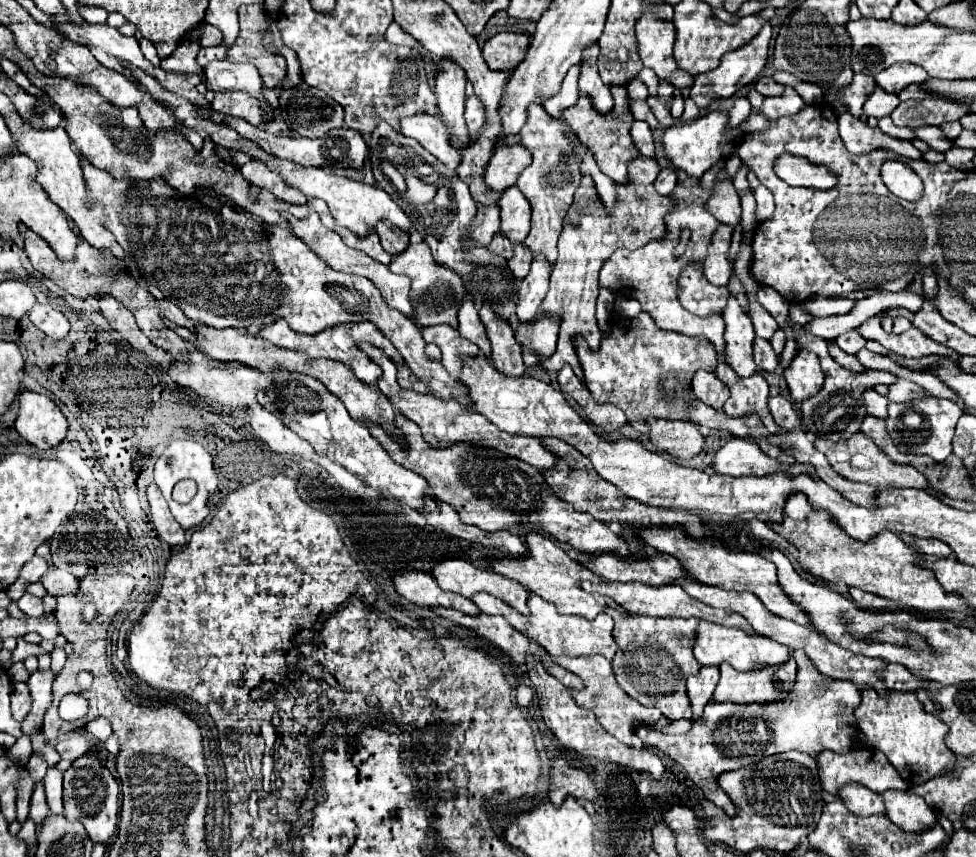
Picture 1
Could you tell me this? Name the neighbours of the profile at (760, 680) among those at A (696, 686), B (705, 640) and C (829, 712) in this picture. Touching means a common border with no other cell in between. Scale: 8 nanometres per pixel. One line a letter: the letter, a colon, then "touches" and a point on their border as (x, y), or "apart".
A: touches (717, 682)
B: touches (753, 669)
C: touches (765, 702)

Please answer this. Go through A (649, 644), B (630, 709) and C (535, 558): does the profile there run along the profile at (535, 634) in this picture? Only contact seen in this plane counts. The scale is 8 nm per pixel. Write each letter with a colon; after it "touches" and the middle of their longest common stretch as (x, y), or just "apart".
A: touches (612, 633)
B: touches (583, 655)
C: touches (561, 612)

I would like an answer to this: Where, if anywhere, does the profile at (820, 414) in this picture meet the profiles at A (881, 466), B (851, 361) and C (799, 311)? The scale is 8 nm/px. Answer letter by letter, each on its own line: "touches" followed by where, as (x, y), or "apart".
A: touches (838, 439)
B: touches (840, 364)
C: touches (796, 323)

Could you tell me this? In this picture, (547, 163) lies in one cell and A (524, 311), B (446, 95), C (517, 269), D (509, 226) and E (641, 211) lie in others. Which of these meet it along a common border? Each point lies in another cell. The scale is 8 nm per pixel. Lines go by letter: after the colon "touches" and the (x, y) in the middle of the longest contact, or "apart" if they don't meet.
A: touches (544, 258)
B: apart
C: touches (528, 249)
D: touches (530, 209)
E: touches (565, 220)

